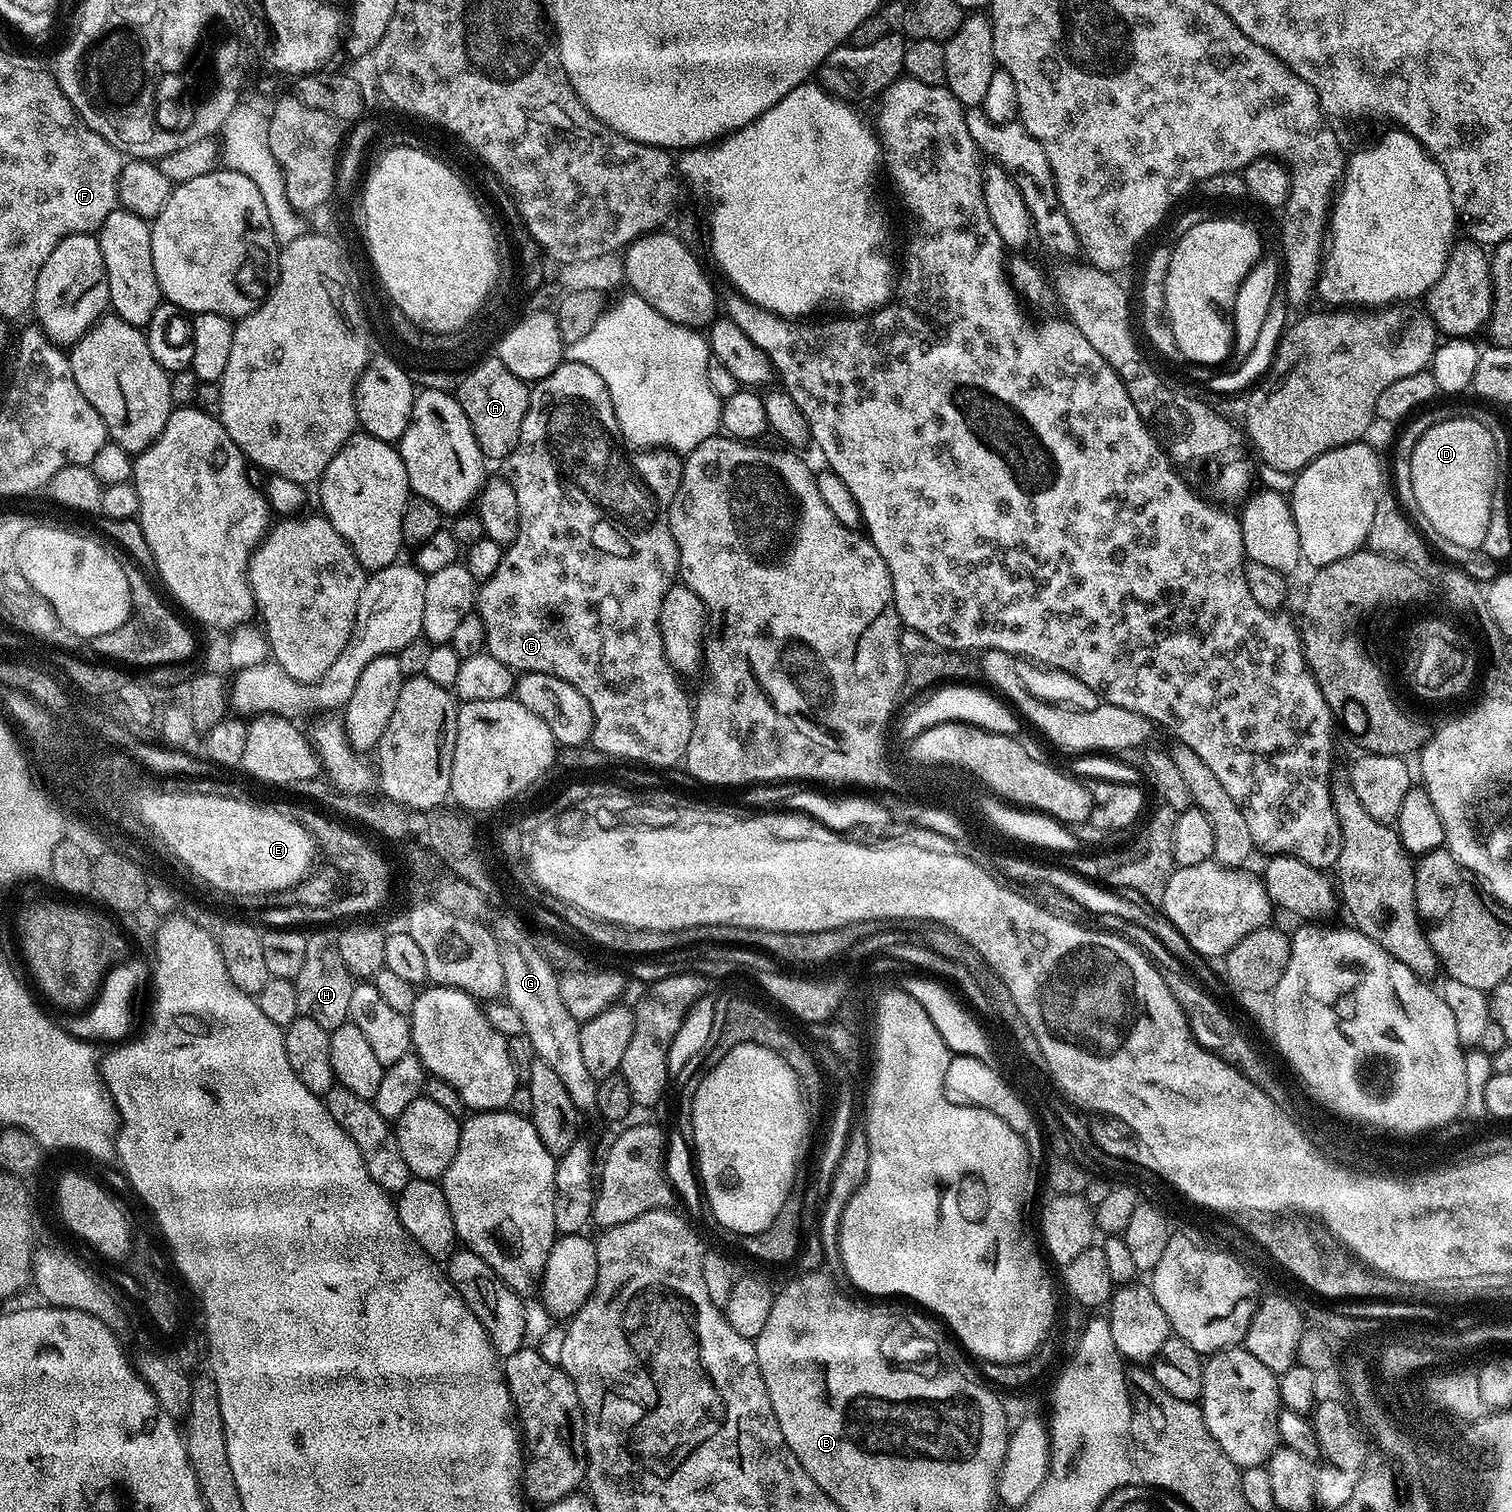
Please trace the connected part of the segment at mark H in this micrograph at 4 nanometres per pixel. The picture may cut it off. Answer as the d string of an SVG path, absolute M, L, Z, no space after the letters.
M316 930L306 942L306 958L302 961L302 970L298 970L294 981L298 994L298 1013L306 1018L314 1018L318 1026L329 1030L349 1023L350 994L354 983L353 974L342 962L335 935L327 936L326 931Z

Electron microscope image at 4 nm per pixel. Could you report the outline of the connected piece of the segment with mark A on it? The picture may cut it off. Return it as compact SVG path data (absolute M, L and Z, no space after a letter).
M501 360L485 364L476 373L465 372L459 378L460 385L454 388L454 395L470 422L470 430L474 430L480 453L488 462L507 461L510 453L518 446L518 438L522 434L522 418L526 418L528 409L529 385L510 374Z

